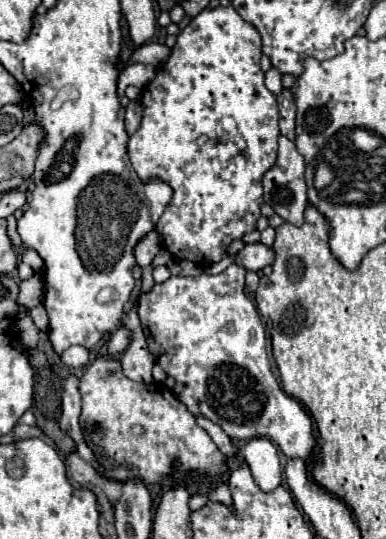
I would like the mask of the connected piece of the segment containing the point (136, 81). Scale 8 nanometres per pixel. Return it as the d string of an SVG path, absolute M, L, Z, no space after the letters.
M131 64L121 72L121 76L117 80L117 92L119 92L119 96L123 96L127 86L145 88L153 78L155 78L155 66L151 66L151 64Z

